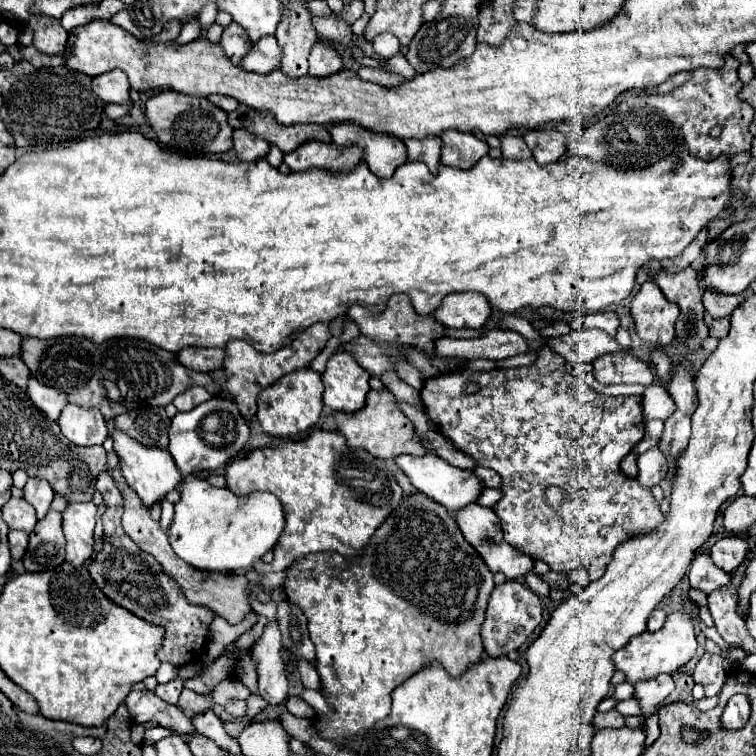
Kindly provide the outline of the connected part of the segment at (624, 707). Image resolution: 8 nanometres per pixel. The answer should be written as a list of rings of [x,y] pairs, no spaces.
[[[630,698],[630,700],[624,700],[624,702],[618,702],[618,704],[616,704],[616,710],[618,710],[620,714],[624,714],[624,716],[630,716],[630,714],[640,716],[640,714],[642,714],[640,704],[638,704],[636,698]]]

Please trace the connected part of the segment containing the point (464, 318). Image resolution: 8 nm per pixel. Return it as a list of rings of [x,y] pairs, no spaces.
[[[476,292],[448,294],[432,312],[432,318],[448,328],[482,328],[490,318],[488,300]]]

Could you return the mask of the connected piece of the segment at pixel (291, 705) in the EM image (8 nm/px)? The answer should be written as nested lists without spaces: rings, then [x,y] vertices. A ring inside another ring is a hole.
[[[296,696],[286,700],[286,708],[290,714],[294,714],[298,718],[314,718],[316,716],[316,710],[312,706],[308,706],[302,698],[296,698]]]

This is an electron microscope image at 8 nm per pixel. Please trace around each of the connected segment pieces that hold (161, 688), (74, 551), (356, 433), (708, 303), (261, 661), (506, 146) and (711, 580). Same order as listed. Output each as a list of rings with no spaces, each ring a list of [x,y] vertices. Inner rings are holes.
[[[176,676],[174,680],[166,682],[166,684],[158,684],[158,688],[154,690],[160,698],[164,698],[168,704],[176,704],[180,698],[180,692],[184,690],[184,678]]]
[[[72,502],[62,512],[62,517],[62,528],[66,540],[65,560],[74,566],[82,566],[92,554],[96,504]]]
[[[388,388],[382,390],[372,390],[368,394],[366,406],[358,412],[334,412],[332,414],[338,426],[338,432],[346,438],[350,448],[360,448],[368,450],[372,456],[380,460],[390,460],[400,454],[412,454],[412,456],[422,456],[426,450],[420,442],[420,438],[414,432],[412,422],[402,414],[402,410],[396,404],[396,398]]]
[[[704,288],[702,302],[704,302],[704,308],[712,314],[712,318],[724,318],[724,316],[730,316],[732,310],[744,302],[744,296],[742,294],[720,294],[712,288]]]
[[[272,620],[264,626],[264,634],[250,648],[250,656],[256,662],[258,672],[258,690],[264,700],[270,704],[280,704],[286,698],[288,690],[288,672],[282,658],[282,634],[278,620]]]
[[[504,134],[504,136],[500,136],[500,140],[502,140],[502,154],[504,154],[504,158],[508,158],[508,160],[528,160],[528,158],[532,158],[532,152],[524,144],[522,138]]]
[[[698,552],[694,556],[694,560],[692,560],[692,566],[690,566],[690,572],[688,572],[688,580],[690,580],[690,586],[700,588],[706,594],[710,594],[712,590],[728,584],[730,582],[730,574],[720,570],[706,552]]]

